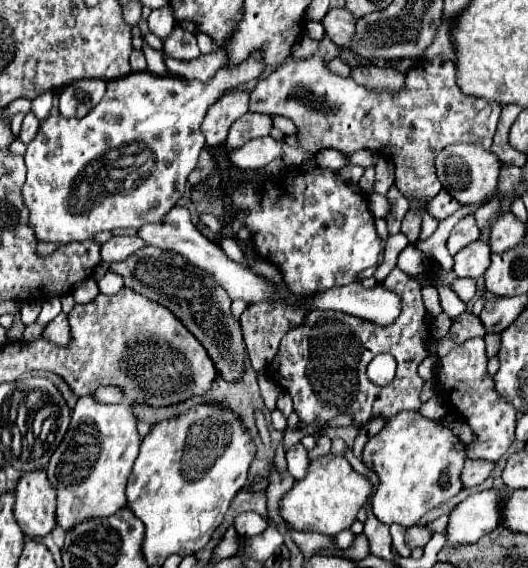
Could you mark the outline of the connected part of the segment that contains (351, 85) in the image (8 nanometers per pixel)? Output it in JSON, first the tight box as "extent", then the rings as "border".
{"extent":[250,56,500,200],"border":[[[312,56],[308,60],[290,60],[274,70],[268,78],[260,80],[250,92],[250,112],[280,114],[294,122],[298,132],[298,146],[286,146],[282,160],[288,168],[296,168],[302,162],[316,158],[322,148],[338,148],[342,152],[358,150],[380,150],[396,166],[396,186],[408,200],[430,200],[440,190],[442,184],[436,180],[434,170],[434,152],[452,142],[474,142],[484,148],[492,146],[496,132],[500,106],[464,94],[456,84],[456,68],[450,58],[438,56],[434,60],[418,60],[406,72],[406,84],[402,90],[368,90],[356,84],[352,78],[344,78],[328,68],[328,60],[322,56]]]}

